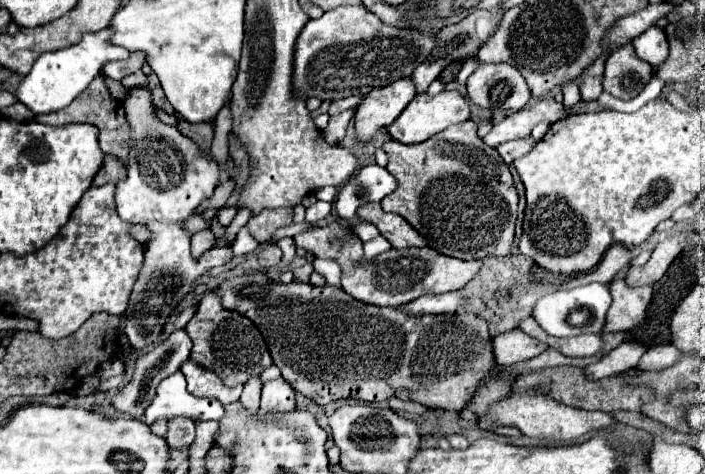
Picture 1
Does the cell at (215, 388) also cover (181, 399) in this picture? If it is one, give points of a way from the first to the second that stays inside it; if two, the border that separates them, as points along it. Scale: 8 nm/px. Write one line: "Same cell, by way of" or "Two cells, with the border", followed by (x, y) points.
Two cells, with the border (180, 371), (185, 375), (187, 390), (191, 394), (193, 394), (193, 396), (197, 396), (197, 398), (214, 398), (215, 400), (218, 400), (224, 407)

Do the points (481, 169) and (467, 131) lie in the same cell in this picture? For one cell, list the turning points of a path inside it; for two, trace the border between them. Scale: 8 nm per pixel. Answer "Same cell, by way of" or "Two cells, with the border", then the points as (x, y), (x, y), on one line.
Same cell, by way of (472, 151)

